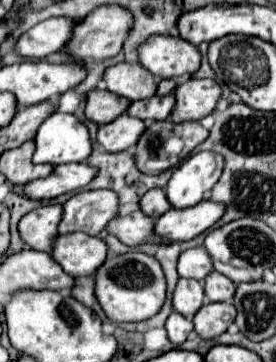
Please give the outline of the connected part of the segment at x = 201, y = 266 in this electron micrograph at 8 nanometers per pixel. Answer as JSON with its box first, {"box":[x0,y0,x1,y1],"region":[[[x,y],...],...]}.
{"box":[177,248,211,282],"region":[[[189,248],[177,260],[177,272],[181,278],[195,278],[201,282],[211,270],[211,258],[205,248]]]}

